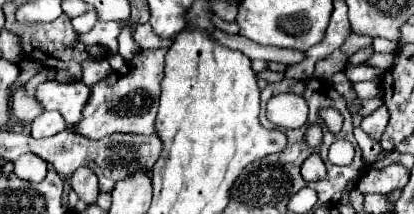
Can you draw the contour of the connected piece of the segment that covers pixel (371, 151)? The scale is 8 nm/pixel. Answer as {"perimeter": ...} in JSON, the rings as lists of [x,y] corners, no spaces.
{"perimeter":[[[355,127],[355,139],[357,139],[357,143],[359,143],[361,151],[363,151],[363,159],[365,159],[365,161],[375,161],[375,157],[383,151],[381,145],[377,145],[377,141],[369,139],[369,137],[361,131],[361,127]]]}

